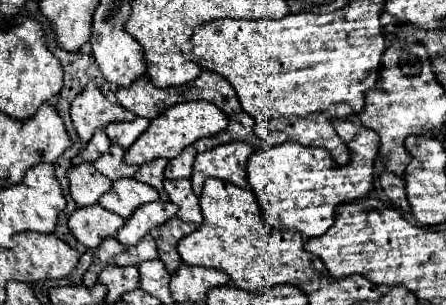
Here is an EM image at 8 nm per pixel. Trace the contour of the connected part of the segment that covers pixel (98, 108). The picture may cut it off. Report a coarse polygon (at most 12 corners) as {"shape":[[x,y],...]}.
{"shape":[[96,83],[72,101],[72,123],[80,141],[112,121],[136,115],[110,103]]}

